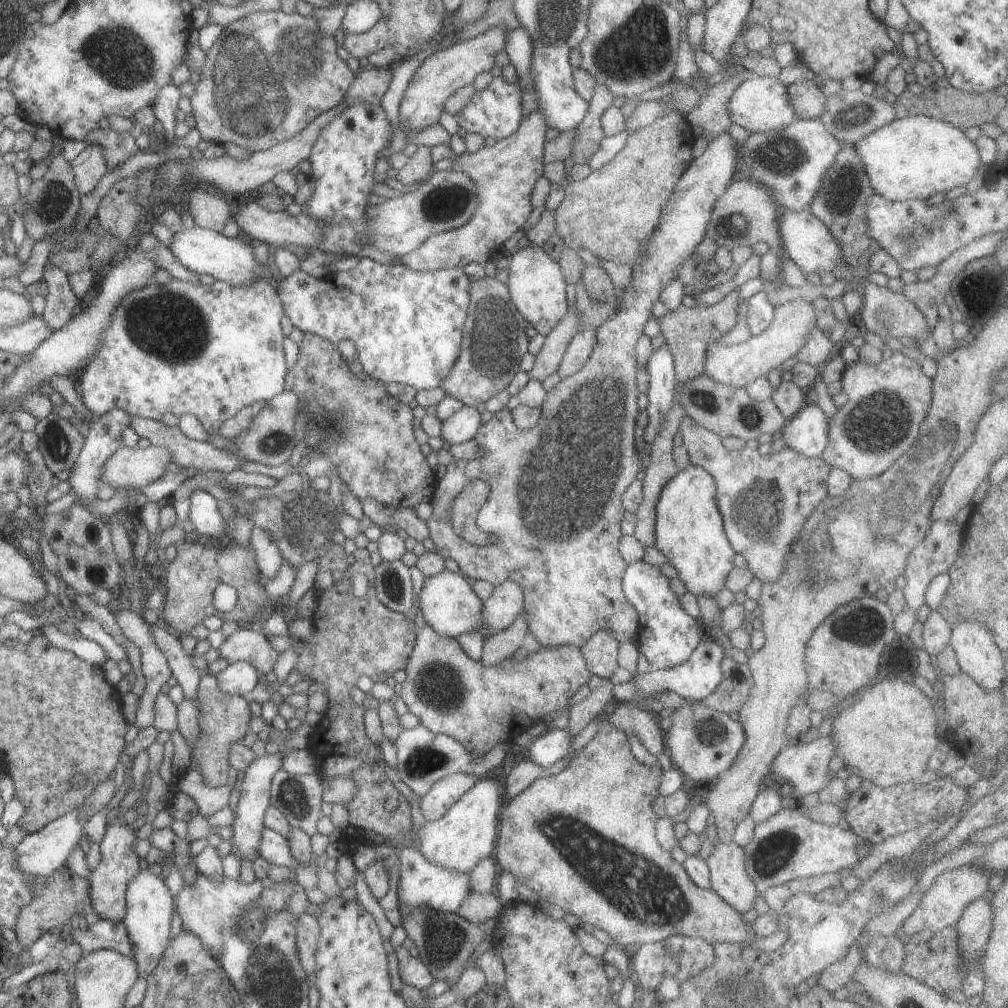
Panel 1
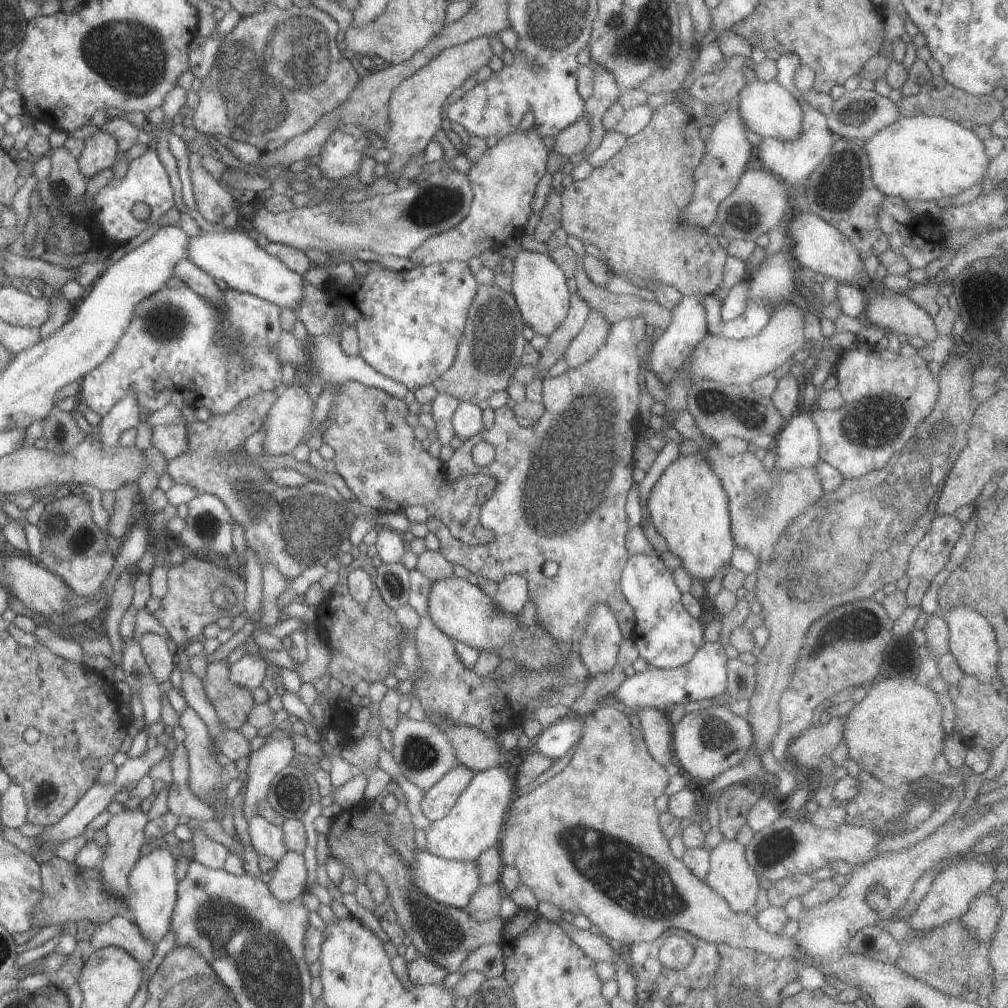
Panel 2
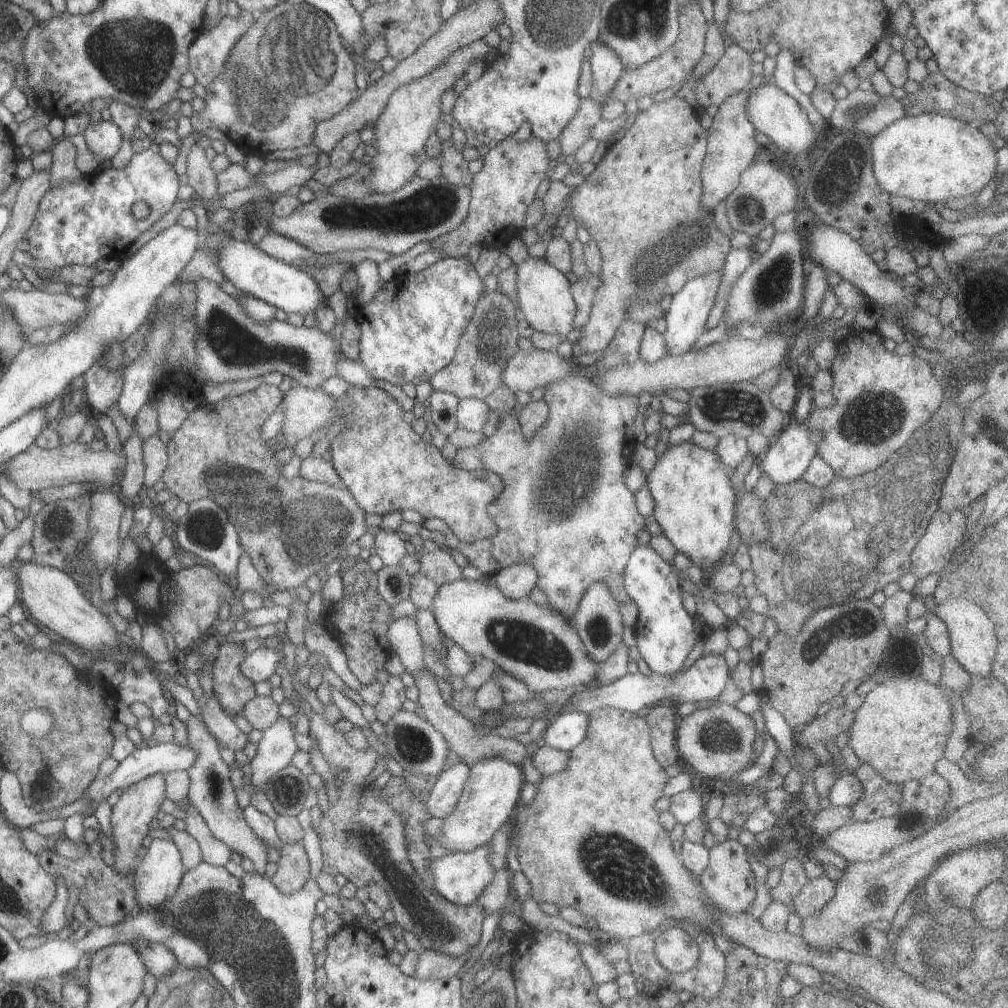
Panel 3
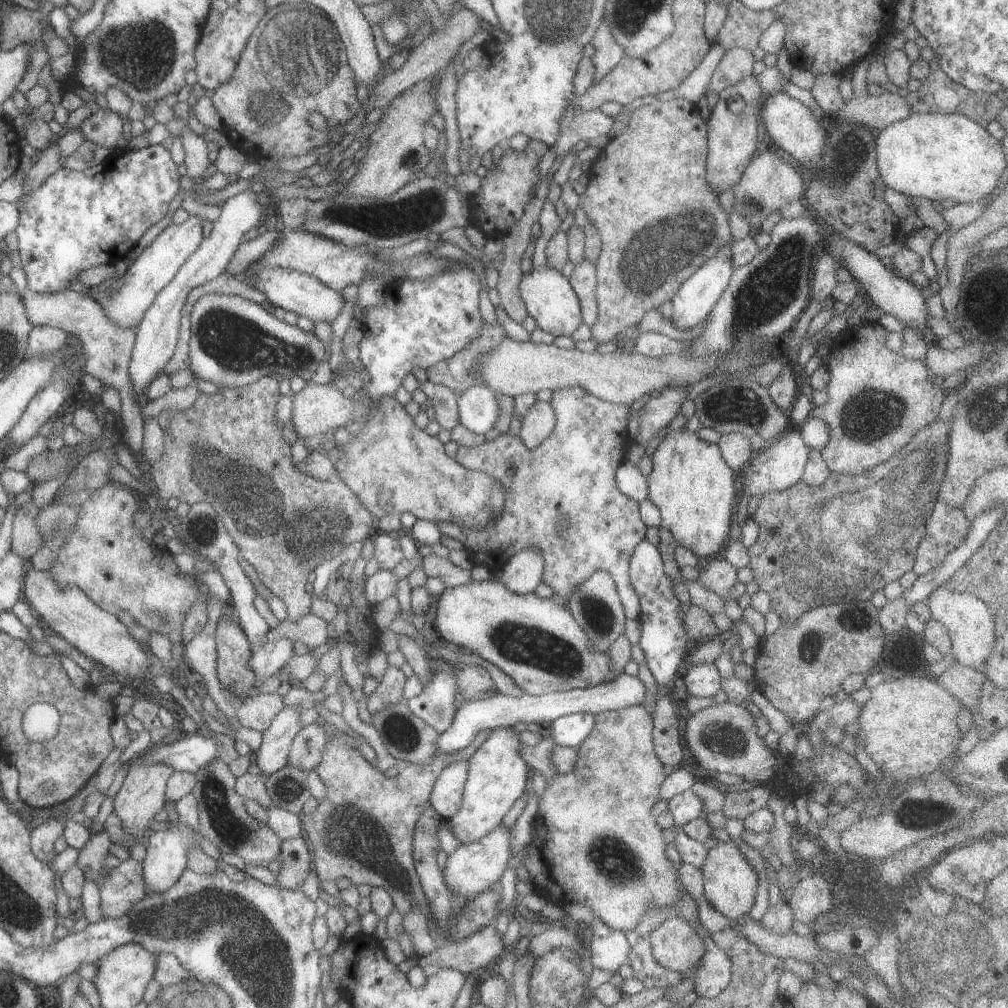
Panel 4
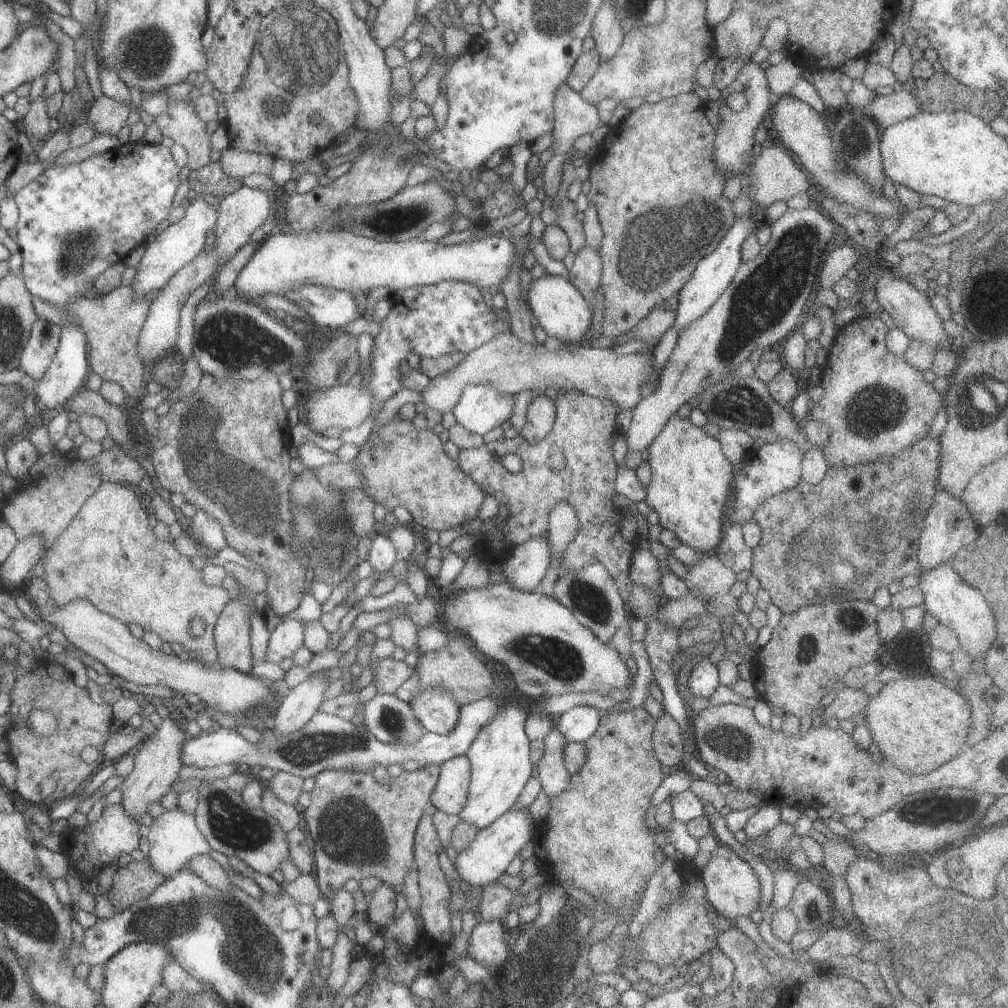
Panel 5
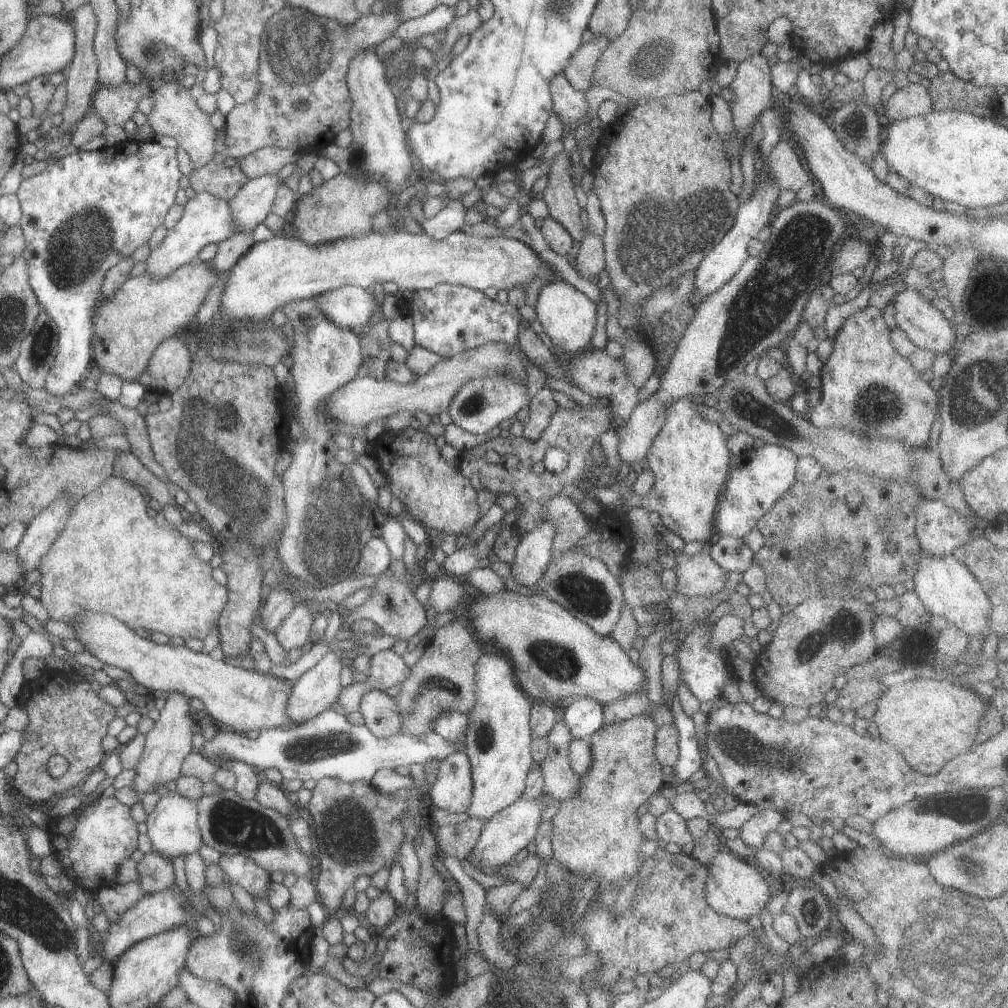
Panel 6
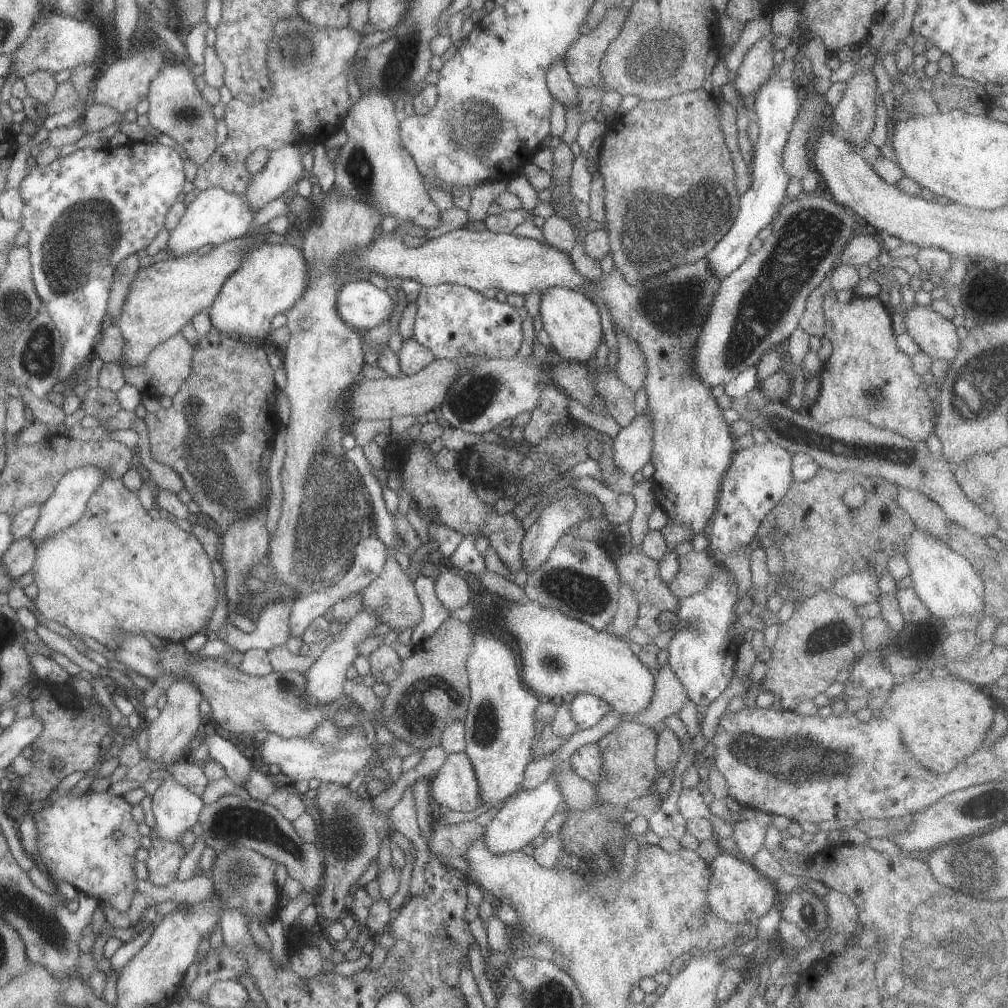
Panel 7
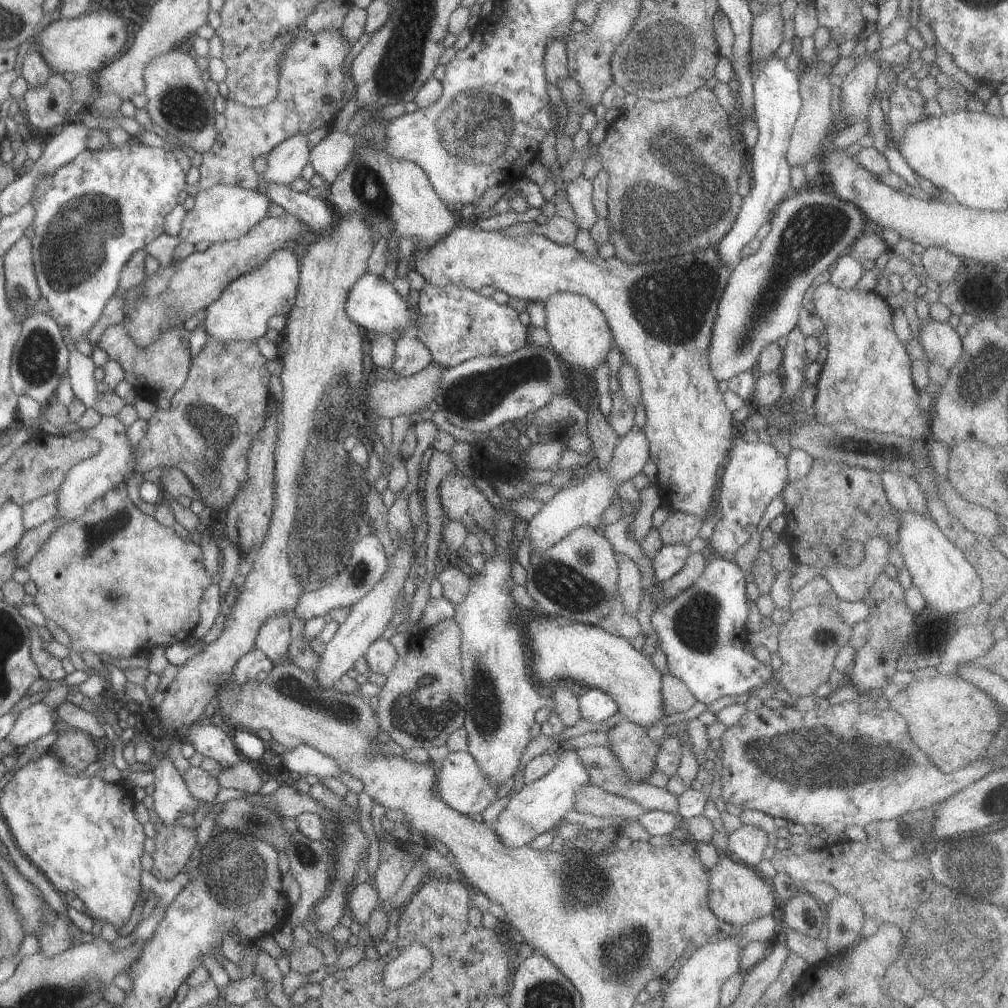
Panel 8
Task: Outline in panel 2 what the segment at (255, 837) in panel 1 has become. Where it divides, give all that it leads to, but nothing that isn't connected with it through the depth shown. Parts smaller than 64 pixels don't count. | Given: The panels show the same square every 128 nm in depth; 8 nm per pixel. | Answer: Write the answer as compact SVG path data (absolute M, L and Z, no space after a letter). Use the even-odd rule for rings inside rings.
M271 735L256 751L250 752L244 770L247 776L245 792L241 795L242 814L246 821L258 814L257 807L265 800L273 776L290 764L293 755L290 737L274 739Z

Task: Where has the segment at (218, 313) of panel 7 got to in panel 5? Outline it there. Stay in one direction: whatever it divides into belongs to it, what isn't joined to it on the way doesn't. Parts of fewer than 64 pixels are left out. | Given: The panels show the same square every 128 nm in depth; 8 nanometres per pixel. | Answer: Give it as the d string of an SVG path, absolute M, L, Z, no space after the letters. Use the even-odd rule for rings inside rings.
M315 229L304 230L304 231L295 231L294 234L289 233L276 233L275 235L268 235L265 237L265 240L259 244L257 250L251 255L251 258L248 258L248 261L242 266L239 274L235 277L234 283L232 284L233 288L238 292L237 296L245 299L246 301L251 301L256 304L256 298L260 297L262 294L269 293L278 295L282 290L285 290L287 287L296 287L299 285L321 285L324 287L331 287L334 289L341 289L342 291L349 291L350 293L363 293L366 294L371 289L377 289L379 286L386 287L394 292L399 289L406 289L409 287L423 286L435 284L436 282L446 280L446 281L461 281L474 284L478 289L489 288L490 286L495 286L498 282L501 282L501 279L504 279L509 272L509 267L517 260L521 259L521 255L517 255L514 252L512 242L509 239L506 239L502 236L495 236L489 234L481 240L469 239L468 241L463 241L454 245L442 245L437 241L424 241L419 237L413 237L408 241L380 241L372 238L362 237L359 235L354 235L352 232L347 232L343 230L332 231L316 231Z

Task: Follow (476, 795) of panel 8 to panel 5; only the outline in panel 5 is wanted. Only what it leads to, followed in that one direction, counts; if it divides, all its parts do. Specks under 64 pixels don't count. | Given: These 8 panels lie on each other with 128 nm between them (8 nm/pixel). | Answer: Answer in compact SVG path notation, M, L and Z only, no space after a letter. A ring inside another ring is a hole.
M451 757L440 764L438 779L430 794L433 808L446 814L458 814L467 798L470 764L467 757Z

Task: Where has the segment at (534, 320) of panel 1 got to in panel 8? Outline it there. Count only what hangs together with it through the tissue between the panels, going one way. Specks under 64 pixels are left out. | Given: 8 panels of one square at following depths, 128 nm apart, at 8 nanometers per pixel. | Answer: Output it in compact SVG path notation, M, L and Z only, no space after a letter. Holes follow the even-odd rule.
M573 293L553 294L545 301L545 306L545 328L549 335L548 347L566 368L584 369L590 375L605 362L609 348L613 344L605 316L591 300Z

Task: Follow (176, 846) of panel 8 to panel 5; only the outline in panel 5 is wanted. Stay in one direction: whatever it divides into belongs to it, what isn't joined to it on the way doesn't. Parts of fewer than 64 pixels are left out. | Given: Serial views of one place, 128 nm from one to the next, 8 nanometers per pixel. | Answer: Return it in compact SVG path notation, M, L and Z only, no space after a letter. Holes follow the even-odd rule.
M146 858L140 861L131 860L125 866L117 867L112 876L111 887L106 893L107 900L113 906L115 912L122 911L136 900L149 896L165 879L164 876L157 874L150 868L149 861Z

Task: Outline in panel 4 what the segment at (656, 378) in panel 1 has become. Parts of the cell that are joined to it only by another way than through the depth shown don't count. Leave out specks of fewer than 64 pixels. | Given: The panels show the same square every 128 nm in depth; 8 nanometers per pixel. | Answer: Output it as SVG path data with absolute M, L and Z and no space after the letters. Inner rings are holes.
M730 238L730 242L724 244L715 256L708 258L689 278L686 278L680 284L677 292L670 298L669 302L672 304L672 309L669 321L675 328L686 331L705 322L707 313L713 308L713 305L725 290L734 269L730 261L731 242L733 240Z

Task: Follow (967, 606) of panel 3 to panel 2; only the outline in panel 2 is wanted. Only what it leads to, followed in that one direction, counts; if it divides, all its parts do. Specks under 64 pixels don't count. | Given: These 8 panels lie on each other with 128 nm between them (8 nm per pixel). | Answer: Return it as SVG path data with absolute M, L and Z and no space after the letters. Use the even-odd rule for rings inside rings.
M952 607L937 614L948 626L948 651L953 655L957 666L965 675L974 676L980 683L991 681L997 668L997 646L993 638L993 628L978 612L969 607Z

